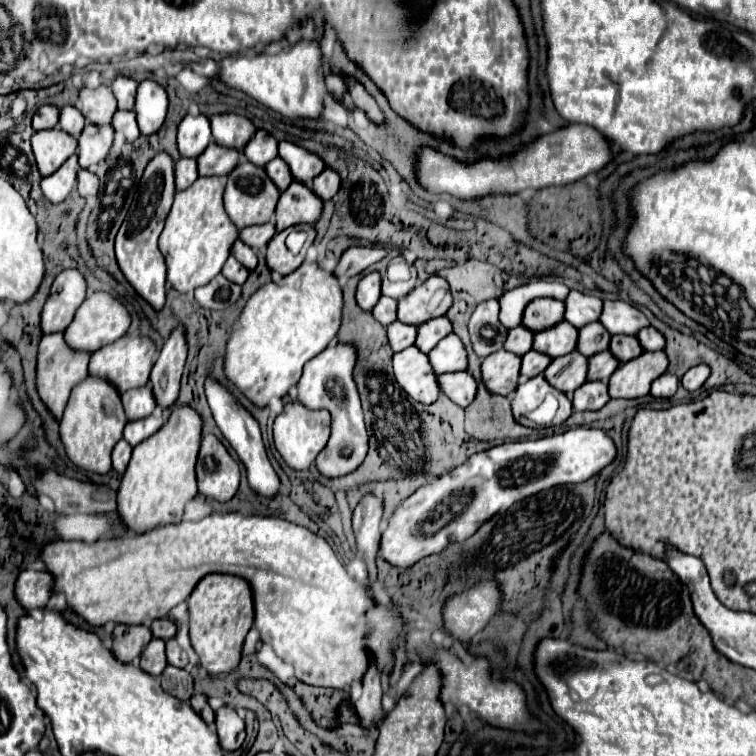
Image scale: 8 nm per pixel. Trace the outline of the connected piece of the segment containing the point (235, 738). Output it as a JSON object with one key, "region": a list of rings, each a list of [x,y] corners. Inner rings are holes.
{"region":[[[221,707],[215,717],[219,743],[225,751],[235,751],[245,741],[245,723],[231,707]]]}

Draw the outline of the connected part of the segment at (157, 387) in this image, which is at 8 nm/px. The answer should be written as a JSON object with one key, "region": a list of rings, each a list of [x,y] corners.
{"region":[[[177,325],[169,339],[163,343],[159,357],[151,371],[151,385],[155,391],[157,405],[171,407],[179,395],[179,381],[187,359],[187,339],[185,339],[185,327]]]}

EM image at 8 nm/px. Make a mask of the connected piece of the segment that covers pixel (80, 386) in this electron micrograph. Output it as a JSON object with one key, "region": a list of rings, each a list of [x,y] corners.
{"region":[[[87,375],[71,391],[69,403],[61,419],[61,439],[69,459],[87,471],[105,475],[111,471],[111,451],[115,443],[123,437],[123,427],[127,423],[119,391],[103,377]]]}

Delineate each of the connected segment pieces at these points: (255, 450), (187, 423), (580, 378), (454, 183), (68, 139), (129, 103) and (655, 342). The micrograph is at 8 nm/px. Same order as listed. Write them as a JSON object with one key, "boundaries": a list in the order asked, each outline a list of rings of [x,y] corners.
{"boundaries":[[[[209,375],[205,379],[205,393],[207,393],[207,401],[209,401],[209,407],[213,411],[213,417],[215,417],[215,423],[217,427],[221,429],[221,433],[225,435],[225,439],[231,443],[231,447],[237,451],[239,459],[245,463],[247,467],[247,477],[249,477],[249,485],[253,491],[257,491],[259,495],[265,495],[265,497],[273,497],[277,491],[279,491],[279,477],[277,473],[273,471],[271,463],[269,463],[269,457],[265,453],[265,445],[263,445],[263,439],[261,439],[261,429],[259,429],[259,423],[257,419],[235,399],[235,395],[225,387],[221,385],[213,375]]],[[[175,405],[167,423],[133,447],[133,457],[119,487],[119,513],[135,533],[151,531],[163,523],[179,523],[187,501],[197,495],[195,463],[201,447],[201,415],[189,405]]],[[[579,351],[555,357],[543,375],[555,389],[571,397],[573,391],[587,381],[587,357]]],[[[579,123],[579,125],[569,125],[557,133],[543,135],[531,147],[503,161],[485,159],[475,165],[465,165],[429,147],[421,147],[417,151],[417,177],[419,183],[433,193],[445,191],[461,199],[473,199],[473,197],[497,195],[497,193],[519,193],[529,187],[545,189],[551,185],[575,183],[585,175],[603,169],[613,159],[615,155],[611,151],[611,143],[607,141],[607,137],[603,133],[597,133],[595,127]]],[[[57,127],[35,131],[31,137],[31,143],[33,143],[33,153],[43,177],[55,173],[77,149],[77,139]]],[[[119,75],[115,81],[113,81],[113,85],[111,85],[111,89],[113,89],[113,93],[115,93],[115,97],[117,97],[117,101],[119,101],[119,109],[133,109],[135,107],[135,95],[137,95],[137,81],[135,79],[131,79],[131,77],[123,77],[123,75]]],[[[655,327],[641,329],[637,337],[639,337],[645,351],[661,351],[661,349],[665,349],[665,335],[661,331],[657,331]]]]}

